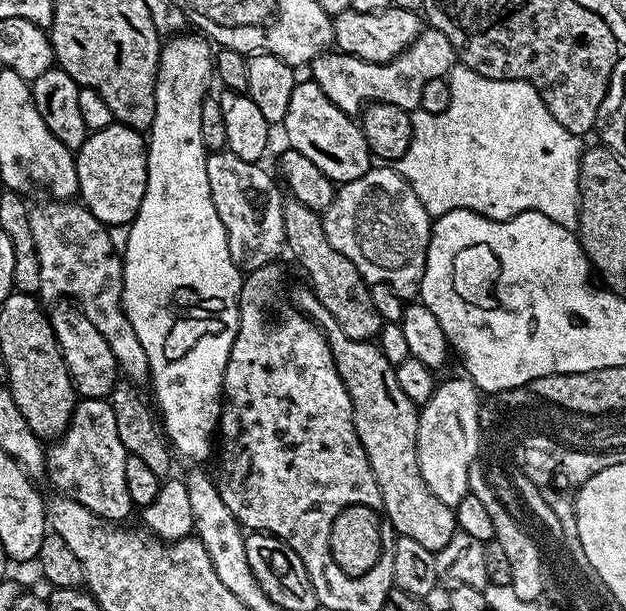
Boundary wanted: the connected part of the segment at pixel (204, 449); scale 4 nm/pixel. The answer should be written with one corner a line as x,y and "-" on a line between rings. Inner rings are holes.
197,32
189,33
170,37
159,56
157,118
147,131
149,191
143,196
143,204
128,227
125,250
123,246
121,307
131,328
135,328
135,336
139,336
139,344
143,344
143,352
147,352
148,381
153,382
153,398
157,401
155,410
168,445
178,459
186,458
193,462
189,464
201,464
209,449
212,446
214,449
214,435
219,430
225,365
239,325
239,271
235,263
225,266
229,254
227,232
217,234
219,216
213,213
211,184
205,182
207,151
197,127
197,112
210,93
207,84
215,78
215,50
208,37

